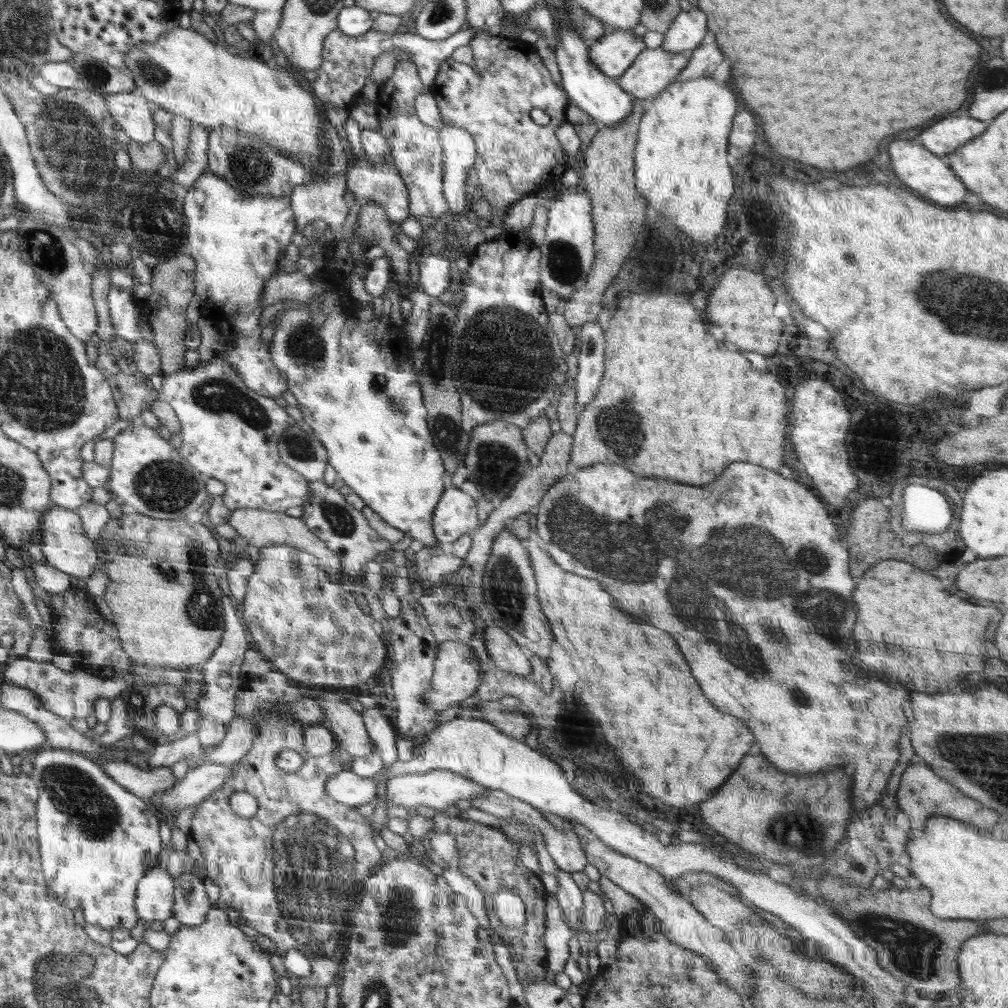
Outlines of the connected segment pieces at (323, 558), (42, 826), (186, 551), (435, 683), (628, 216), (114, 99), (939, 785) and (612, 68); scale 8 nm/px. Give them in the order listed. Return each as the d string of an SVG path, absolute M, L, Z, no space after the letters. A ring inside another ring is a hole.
M241 508L231 511L227 523L238 532L239 536L244 536L252 546L259 549L273 544L290 544L296 548L305 549L306 552L313 553L318 557L326 572L330 573L333 579L340 578L342 566L340 566L341 557L325 544L314 532L310 532L308 525L300 517L292 517L284 512L270 512L257 508Z
M40 750L36 754L36 760L32 764L32 780L36 784L39 792L39 797L36 805L37 816L37 839L39 844L39 855L41 856L41 869L45 879L48 881L48 885L56 893L56 897L62 904L68 908L80 908L86 923L95 926L100 926L106 930L111 928L131 928L137 927L140 922L140 918L136 909L136 896L137 896L137 883L150 870L159 866L159 860L156 860L158 852L162 850L162 844L160 844L160 836L158 836L158 824L160 820L148 810L148 806L144 804L142 798L138 798L138 795L131 793L128 789L122 788L118 785L118 782L114 781L112 777L106 775L104 770L100 770L100 766L94 763L92 760L86 758L82 753L76 751L64 751L64 750Z
M128 510L120 518L110 519L95 542L110 578L103 598L112 610L122 651L131 661L154 666L154 669L158 666L188 670L213 657L212 652L220 647L225 633L225 617L222 592L214 576L218 542L212 538L208 526L202 526L202 522L191 523L187 518L167 521Z
M450 640L442 642L437 654L436 670L430 680L431 687L426 690L422 702L426 708L434 708L436 712L447 710L452 704L458 705L458 702L470 698L474 694L474 690L478 688L478 682L480 682L478 660L476 660L474 652L470 650L470 646L462 644L462 642L450 642Z
M637 99L633 112L617 126L600 125L588 147L583 147L580 155L580 184L592 197L594 212L594 228L596 229L596 256L592 271L586 279L585 286L565 299L561 311L565 321L571 326L583 326L594 322L602 310L602 296L606 288L612 284L616 274L622 270L628 254L632 252L638 232L644 224L646 202L637 191L636 183L636 147L641 116L644 114L641 101Z
M140 92L112 93L105 96L105 104L118 121L120 128L133 140L142 144L154 141L153 106Z
M911 763L906 768L902 774L896 798L899 809L909 816L914 831L924 830L928 818L943 816L966 821L977 829L980 828L982 832L982 830L990 830L1001 817L999 812L992 812L990 808L984 808L980 802L962 794L962 791L953 784L938 778L926 764Z
M616 28L589 45L589 60L606 76L618 79L645 49L646 44L634 36L632 29Z

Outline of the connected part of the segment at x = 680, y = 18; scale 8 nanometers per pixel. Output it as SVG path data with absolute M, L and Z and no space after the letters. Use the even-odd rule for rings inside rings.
M702 10L681 11L665 32L661 47L664 48L666 52L693 51L701 44L702 38L706 36L706 30L708 30L708 26L706 26L706 14L704 14Z

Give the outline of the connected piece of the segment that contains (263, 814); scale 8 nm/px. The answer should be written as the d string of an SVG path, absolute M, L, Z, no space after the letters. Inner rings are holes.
M272 670L264 677L256 677L248 685L241 685L234 700L235 717L259 720L257 738L247 755L232 764L232 777L198 805L190 826L190 837L201 848L206 863L206 878L219 886L219 900L226 902L236 918L253 933L265 934L272 939L276 945L275 953L280 958L292 948L309 958L311 974L292 977L295 986L327 988L329 984L336 984L338 976L341 976L347 949L346 934L349 935L352 930L350 918L354 918L355 908L362 899L365 878L373 873L374 864L378 864L382 856L372 842L371 822L360 815L356 807L336 802L326 792L330 776L340 774L344 766L337 755L320 757L306 752L305 729L288 713L290 704L304 700L294 688L294 682L282 672ZM289 748L303 758L303 766L292 774L286 774L276 766L278 754ZM242 791L253 794L258 801L258 810L250 818L238 816L229 803L229 798L235 792Z

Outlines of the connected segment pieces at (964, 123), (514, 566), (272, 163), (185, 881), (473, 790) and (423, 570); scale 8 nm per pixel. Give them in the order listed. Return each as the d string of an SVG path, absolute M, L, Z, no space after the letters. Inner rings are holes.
M950 116L942 122L924 130L918 138L920 144L938 157L947 156L962 148L963 144L980 136L988 128L991 120L976 120L971 116Z
M504 528L494 538L480 587L493 624L504 629L522 650L530 651L531 655L536 654L548 666L552 630L551 624L548 624L548 617L542 614L541 602L536 598L537 582L534 582L532 567L527 548L522 546L522 542L509 528Z
M234 127L209 129L207 167L215 176L234 186L238 192L248 196L288 197L288 194L306 180L302 164L284 156L262 137L244 134Z
M183 872L176 879L176 902L173 904L174 917L182 925L199 926L208 919L212 903L208 898L204 879Z
M432 770L426 774L406 774L396 776L386 784L385 803L388 807L403 806L406 809L414 807L432 807L434 809L451 812L451 806L456 800L470 800L483 797L490 788L474 783L460 774L448 770Z
M442 545L438 547L424 547L416 552L416 568L420 580L427 589L431 589L443 582L443 576L456 573L462 566L463 559L452 555Z

